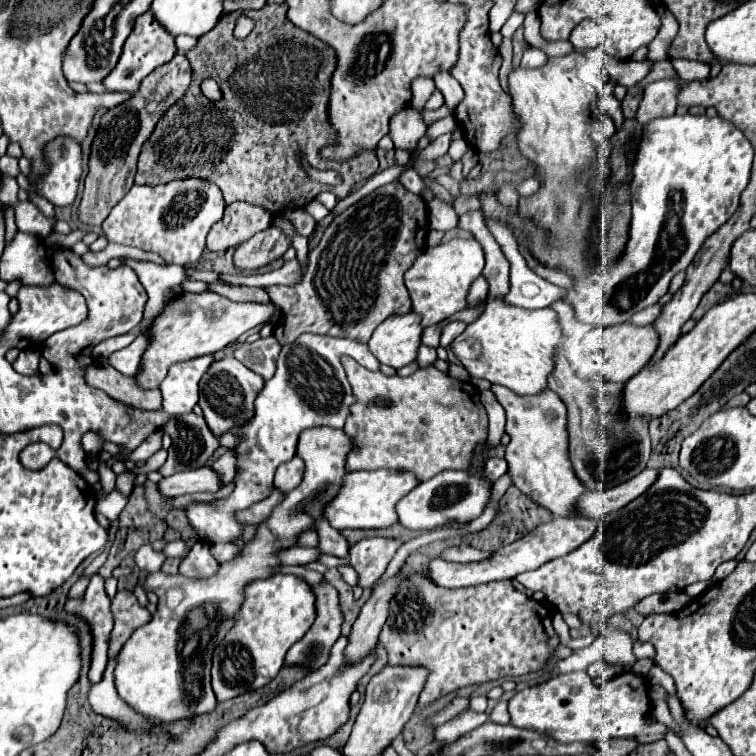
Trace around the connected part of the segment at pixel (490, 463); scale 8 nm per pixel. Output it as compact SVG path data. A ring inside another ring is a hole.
M490 457L490 459L486 461L486 475L488 475L492 481L496 481L498 477L502 477L506 471L508 471L508 465L506 465L504 459Z

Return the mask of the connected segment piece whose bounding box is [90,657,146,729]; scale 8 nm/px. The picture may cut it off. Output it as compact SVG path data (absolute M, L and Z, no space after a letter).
M110 657L102 681L90 689L90 705L96 713L100 713L104 717L110 715L114 719L120 719L122 723L128 723L126 727L130 727L130 729L142 729L142 725L146 725L146 723L142 723L142 717L136 715L136 711L132 713L132 709L116 695L114 675L112 675L114 665L116 665L116 659Z

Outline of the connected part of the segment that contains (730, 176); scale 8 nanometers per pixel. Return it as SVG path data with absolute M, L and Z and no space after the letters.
M674 113L648 121L630 183L632 221L628 243L620 259L612 261L598 275L592 273L586 279L574 281L570 289L554 287L526 265L512 231L498 221L486 219L490 233L510 261L510 291L504 301L508 305L538 309L564 299L582 323L606 327L628 321L634 313L658 303L668 293L672 277L684 271L702 243L732 217L738 209L740 193L750 181L752 157L754 149L746 135L718 115L710 119L706 115Z

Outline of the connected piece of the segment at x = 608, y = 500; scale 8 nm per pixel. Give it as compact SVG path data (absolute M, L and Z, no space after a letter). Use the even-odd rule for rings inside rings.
M644 469L642 473L638 473L636 477L632 477L630 481L614 487L614 489L606 489L606 491L588 491L580 503L578 503L578 511L582 517L604 517L606 513L618 511L620 507L628 505L632 499L640 497L648 487L652 487L652 483L656 481L658 469Z

